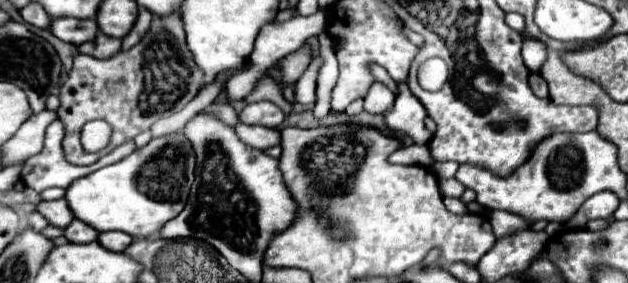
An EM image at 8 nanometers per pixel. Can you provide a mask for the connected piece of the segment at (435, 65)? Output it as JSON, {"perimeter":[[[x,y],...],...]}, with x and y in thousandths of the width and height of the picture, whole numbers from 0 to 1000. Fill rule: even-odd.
{"perimeter":[[[688,205],[678,226],[669,233],[669,304],[678,318],[697,318],[704,311],[704,297],[710,290],[713,247],[710,247],[710,219],[704,219],[701,205]]]}

